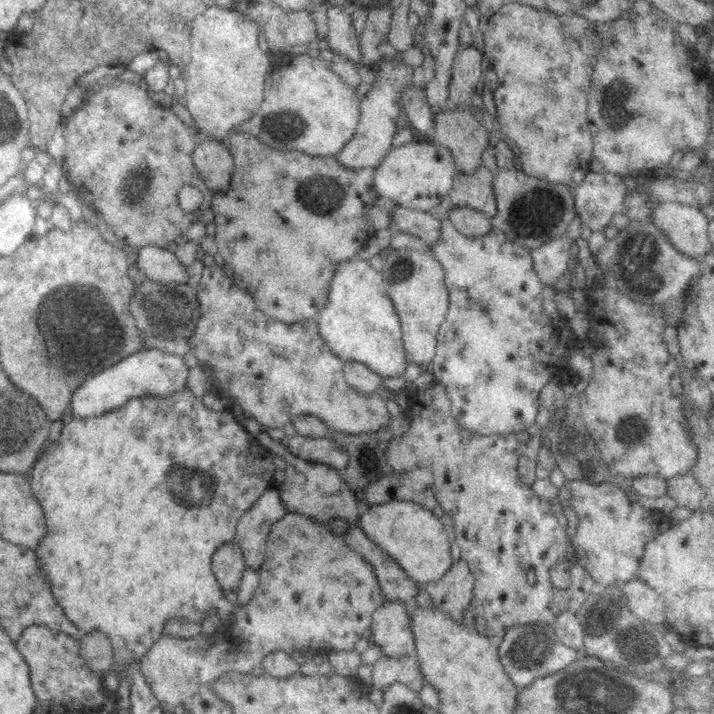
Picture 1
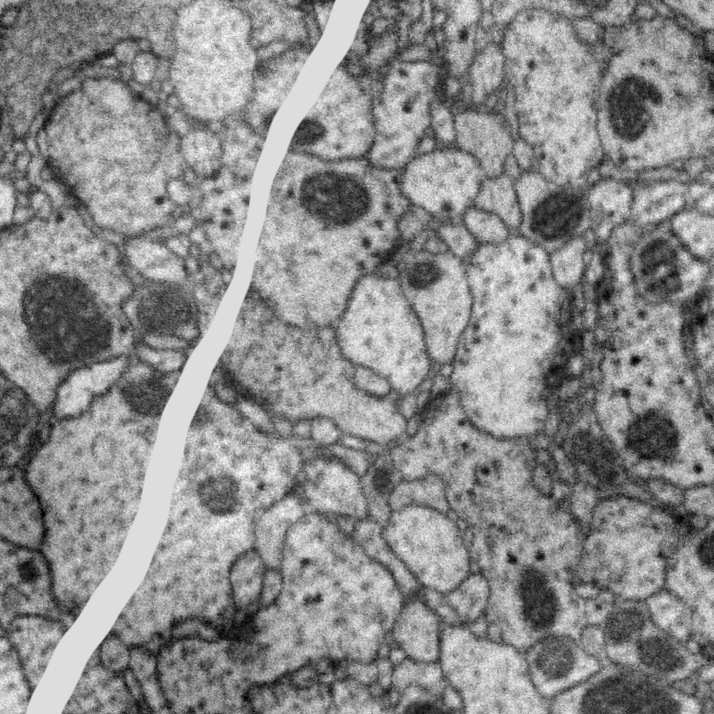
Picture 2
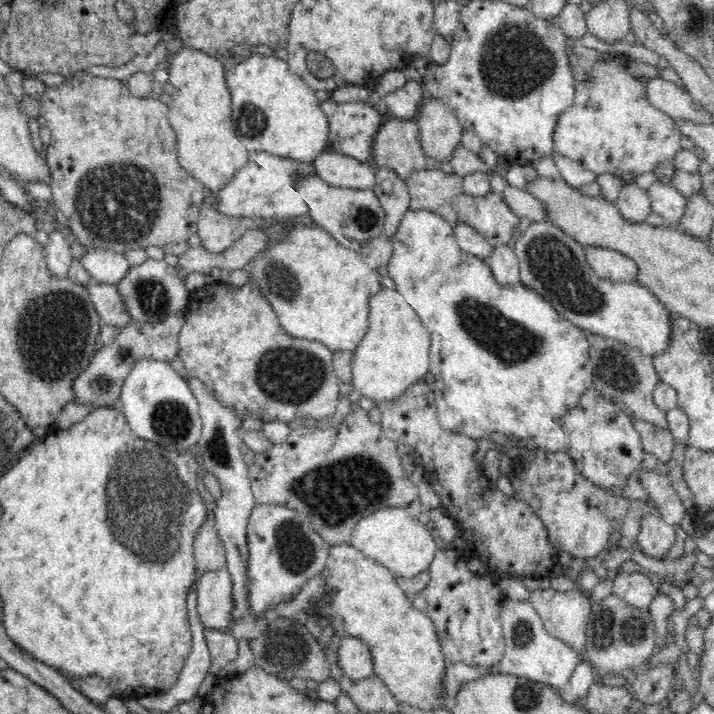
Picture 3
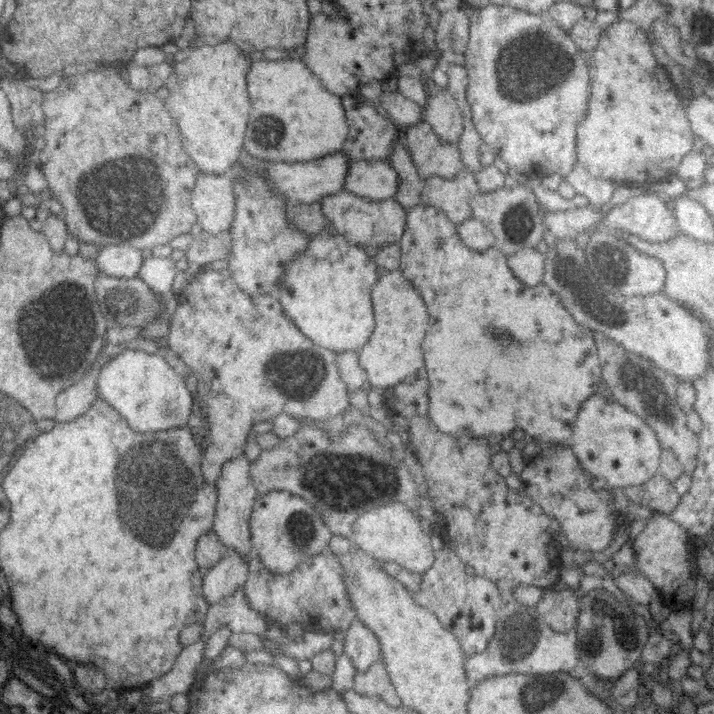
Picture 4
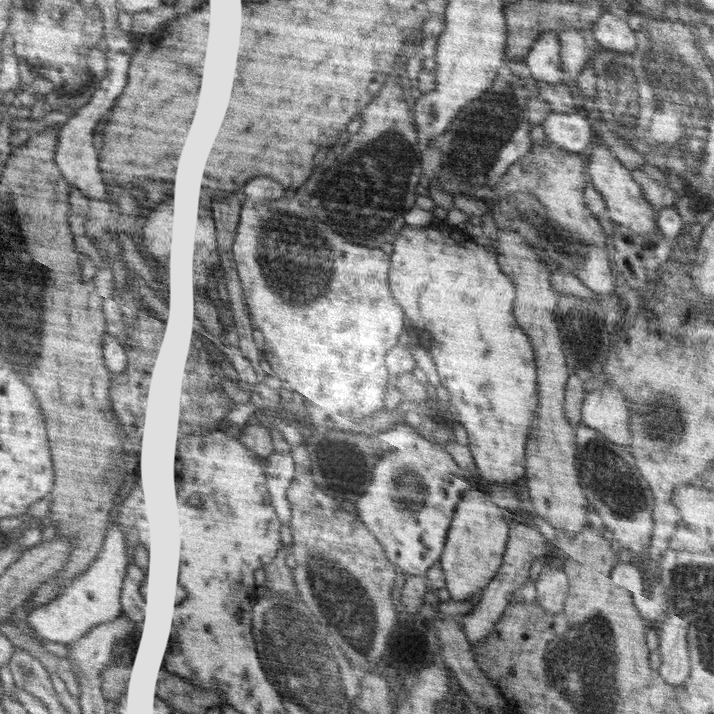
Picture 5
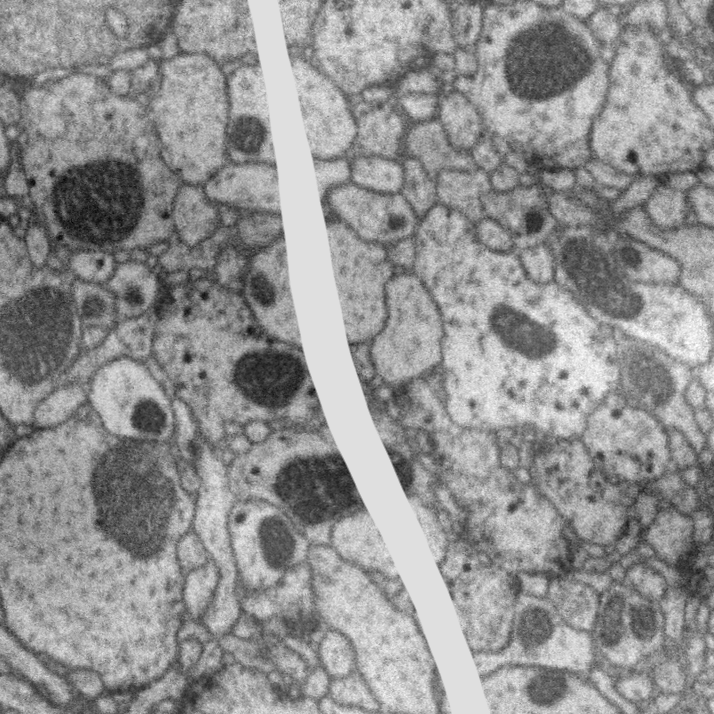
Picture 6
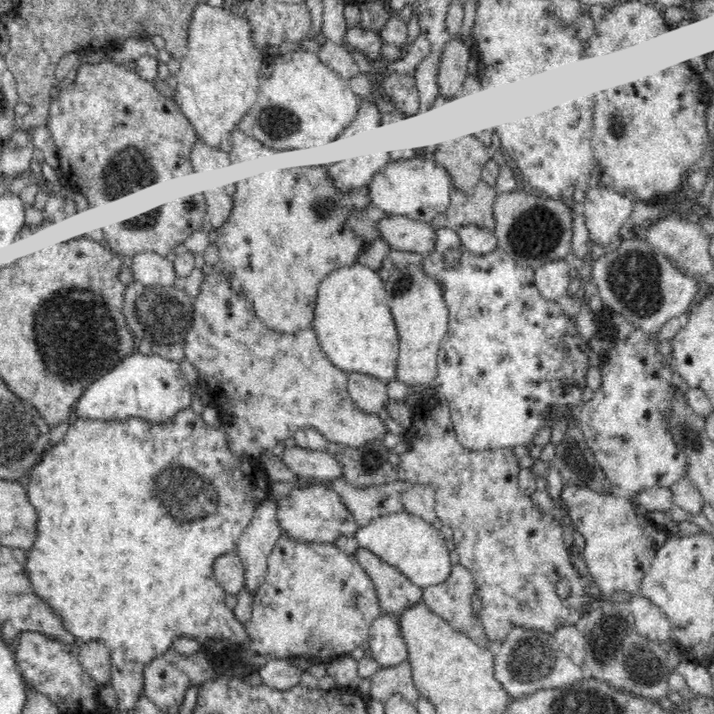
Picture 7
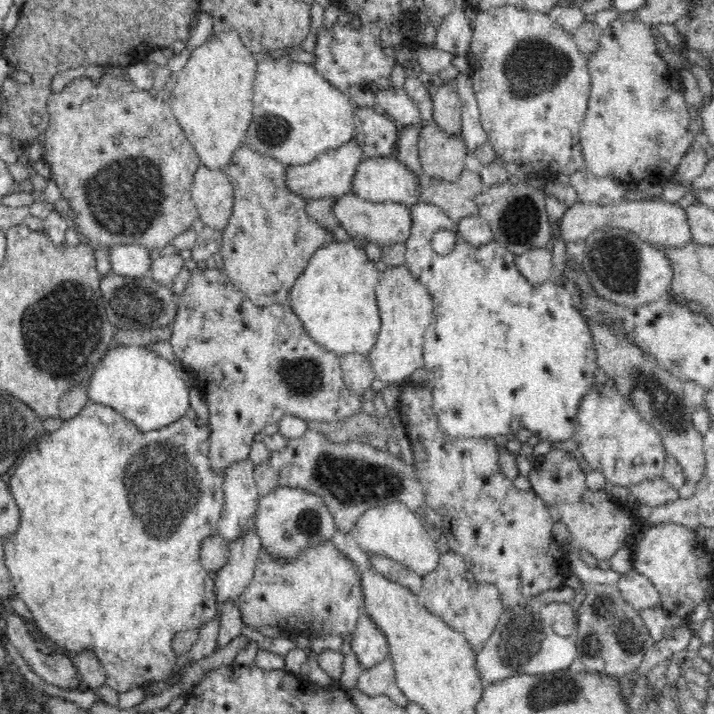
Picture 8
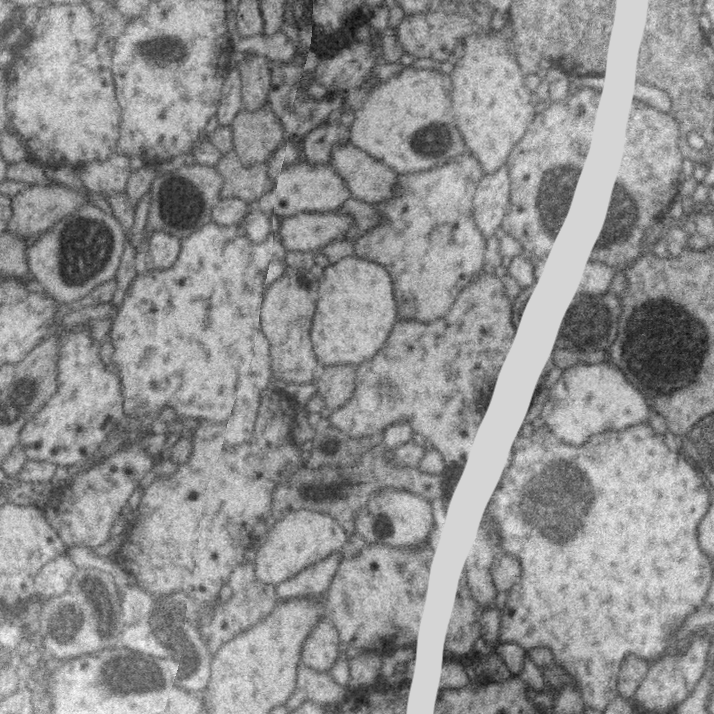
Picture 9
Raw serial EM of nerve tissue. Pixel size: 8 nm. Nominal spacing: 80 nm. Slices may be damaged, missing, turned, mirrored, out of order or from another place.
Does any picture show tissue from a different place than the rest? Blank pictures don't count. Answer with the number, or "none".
5

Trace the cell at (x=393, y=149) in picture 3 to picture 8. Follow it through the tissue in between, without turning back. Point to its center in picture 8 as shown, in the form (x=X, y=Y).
(x=444, y=156)

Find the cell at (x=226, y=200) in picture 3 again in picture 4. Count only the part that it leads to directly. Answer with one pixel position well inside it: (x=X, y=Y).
(x=302, y=183)

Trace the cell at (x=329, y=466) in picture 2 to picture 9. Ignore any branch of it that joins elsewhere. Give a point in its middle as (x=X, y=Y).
(x=395, y=518)

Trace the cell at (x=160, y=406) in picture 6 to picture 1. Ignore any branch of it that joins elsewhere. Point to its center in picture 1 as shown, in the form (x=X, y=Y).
(x=150, y=372)

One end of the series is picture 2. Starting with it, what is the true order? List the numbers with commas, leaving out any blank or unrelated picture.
2, 1, 7, 9, 8, 4, 6, 3

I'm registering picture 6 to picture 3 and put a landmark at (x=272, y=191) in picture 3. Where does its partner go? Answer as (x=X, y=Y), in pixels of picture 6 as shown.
(x=247, y=190)

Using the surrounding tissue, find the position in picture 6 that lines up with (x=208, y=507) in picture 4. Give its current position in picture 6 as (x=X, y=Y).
(x=193, y=512)

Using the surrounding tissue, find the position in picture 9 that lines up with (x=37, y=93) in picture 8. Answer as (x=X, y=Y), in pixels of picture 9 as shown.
(x=692, y=110)

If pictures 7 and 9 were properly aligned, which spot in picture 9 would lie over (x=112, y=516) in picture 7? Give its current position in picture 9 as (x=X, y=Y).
(x=616, y=525)

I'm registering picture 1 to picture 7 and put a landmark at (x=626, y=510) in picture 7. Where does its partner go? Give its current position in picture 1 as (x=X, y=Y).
(x=622, y=499)

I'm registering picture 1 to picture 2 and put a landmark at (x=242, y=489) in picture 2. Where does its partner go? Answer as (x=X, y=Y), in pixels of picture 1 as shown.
(x=228, y=482)

